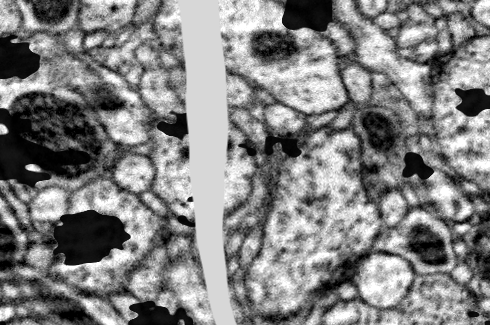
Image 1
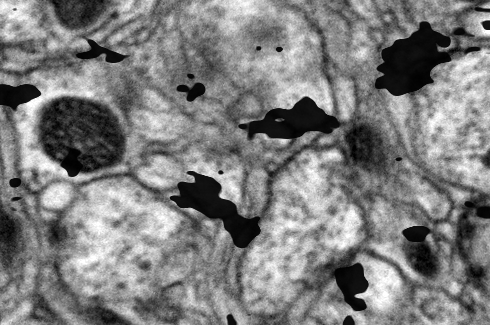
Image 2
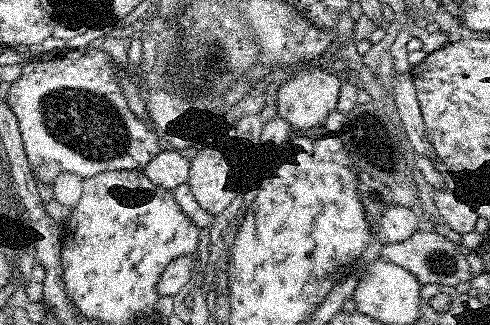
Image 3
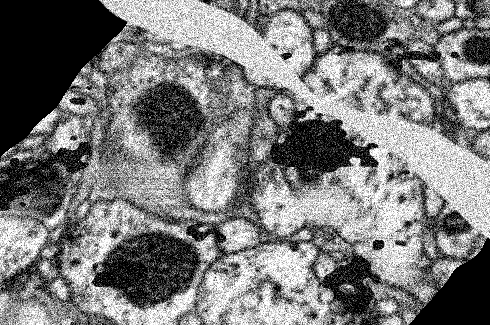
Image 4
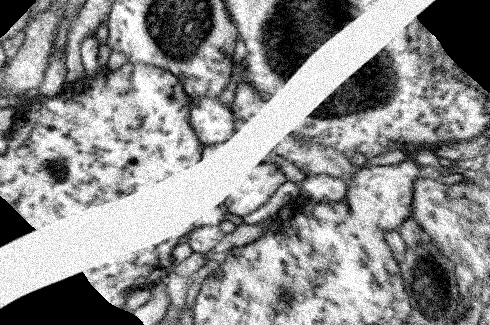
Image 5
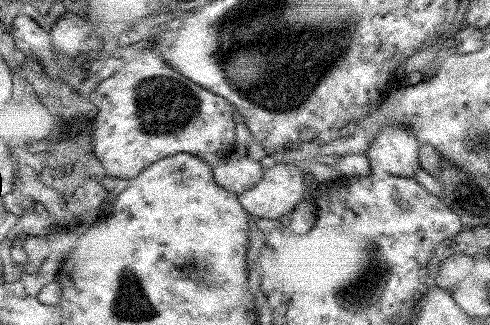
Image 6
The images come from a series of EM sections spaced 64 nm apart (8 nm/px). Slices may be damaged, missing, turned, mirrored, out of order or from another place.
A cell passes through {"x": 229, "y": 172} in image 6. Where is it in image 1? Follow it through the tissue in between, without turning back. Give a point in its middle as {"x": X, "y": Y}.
{"x": 133, "y": 173}

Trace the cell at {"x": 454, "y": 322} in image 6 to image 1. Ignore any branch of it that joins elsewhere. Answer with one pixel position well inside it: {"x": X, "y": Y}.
{"x": 385, "y": 281}

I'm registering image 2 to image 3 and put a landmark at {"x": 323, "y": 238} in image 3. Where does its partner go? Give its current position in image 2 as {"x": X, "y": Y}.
{"x": 328, "y": 239}

